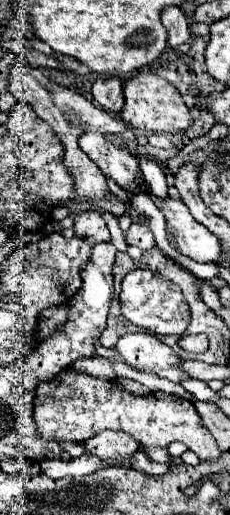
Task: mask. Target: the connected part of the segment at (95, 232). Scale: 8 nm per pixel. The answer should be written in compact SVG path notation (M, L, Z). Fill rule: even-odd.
M81 213L73 225L75 235L81 237L91 247L103 241L109 241L109 229L105 219L99 213Z

